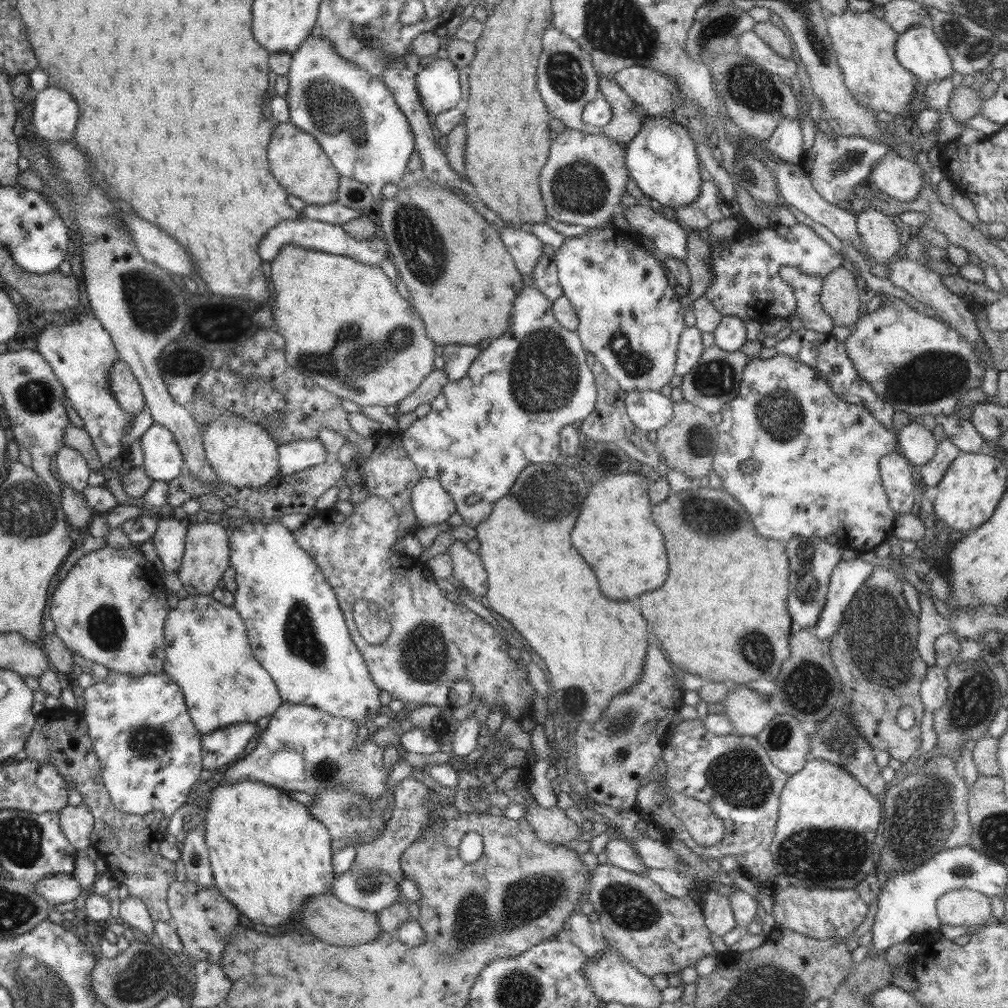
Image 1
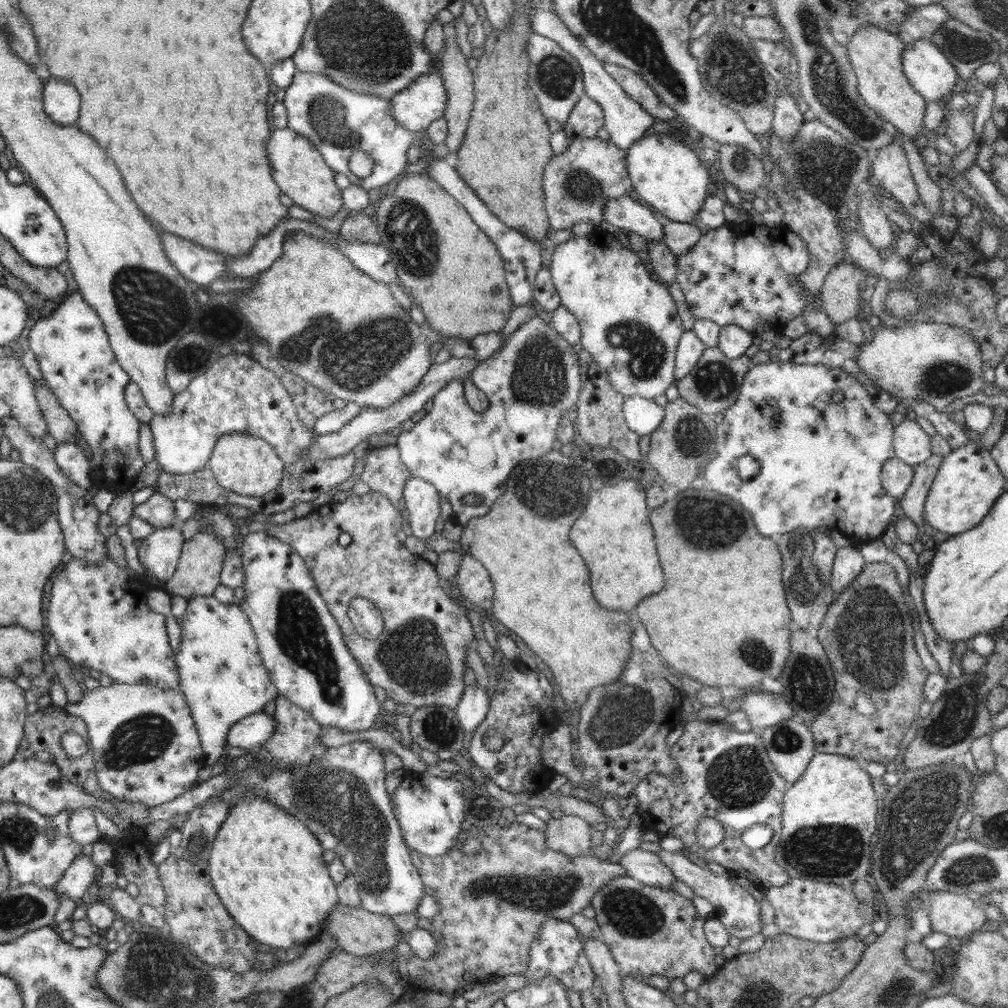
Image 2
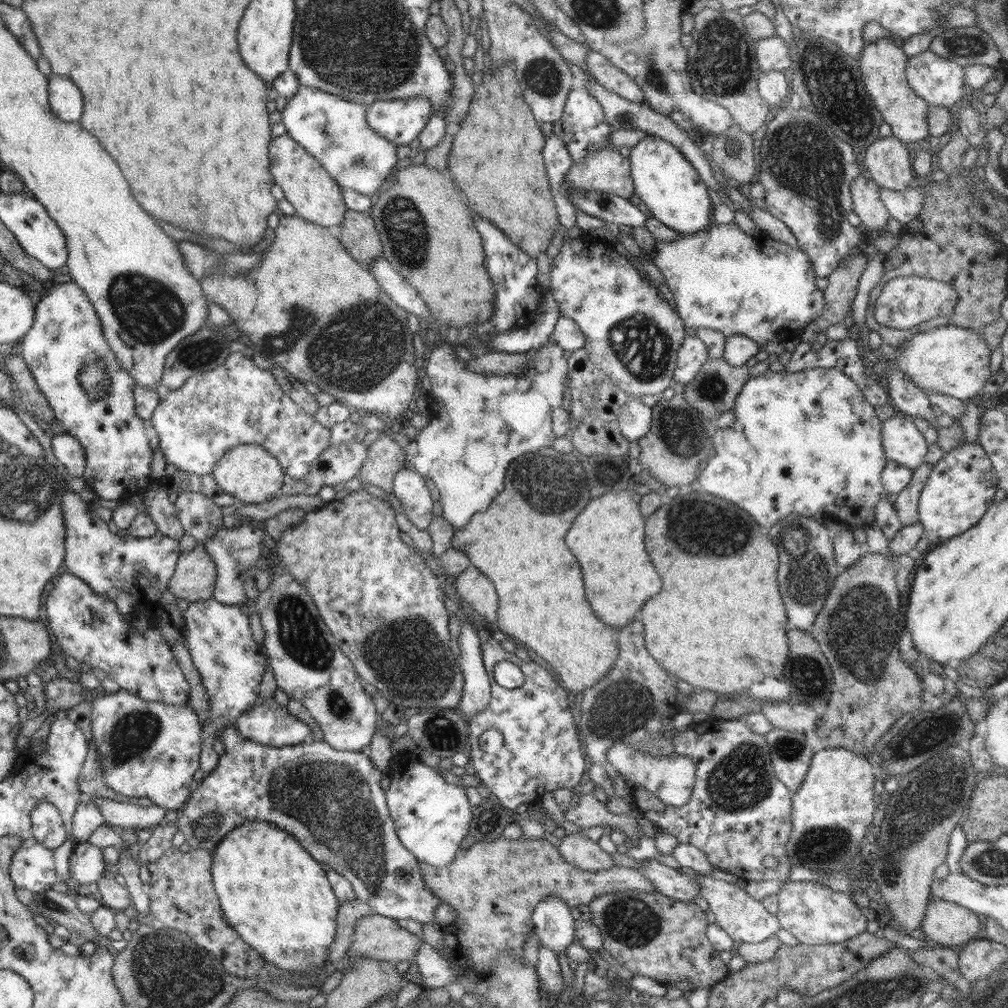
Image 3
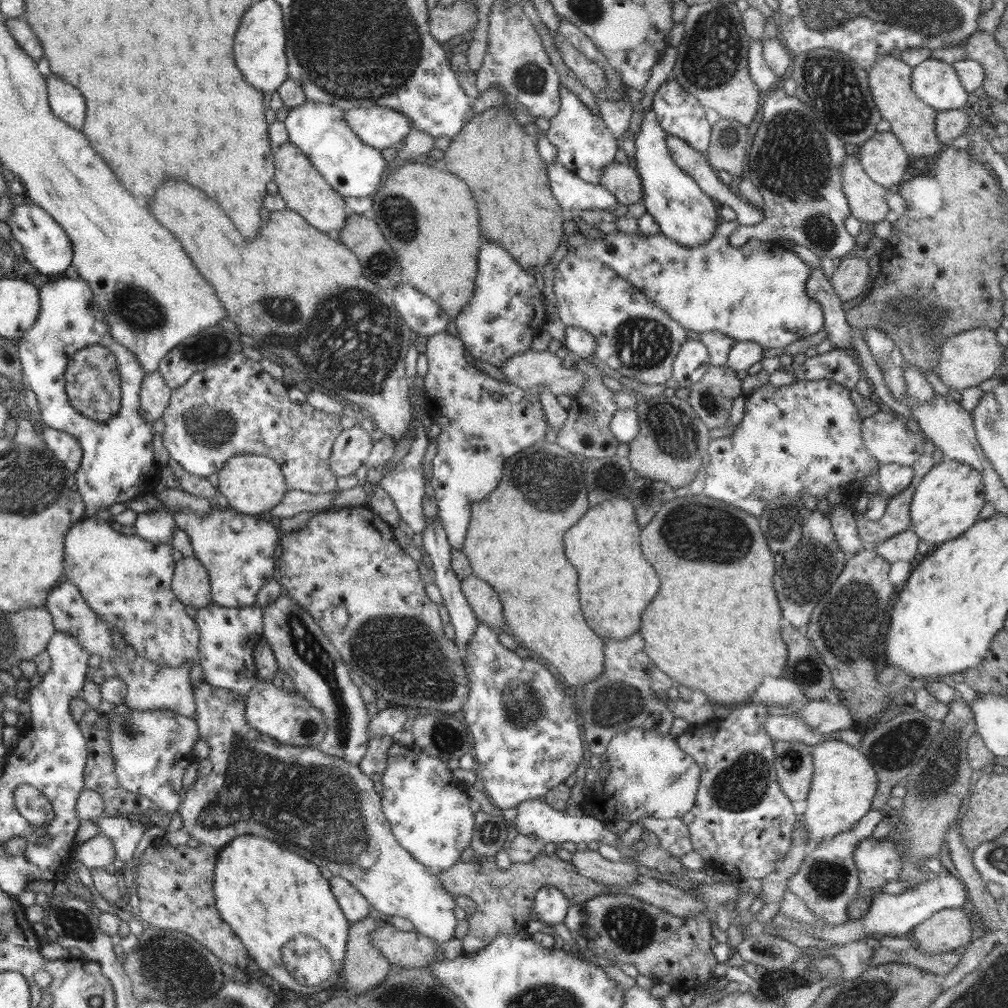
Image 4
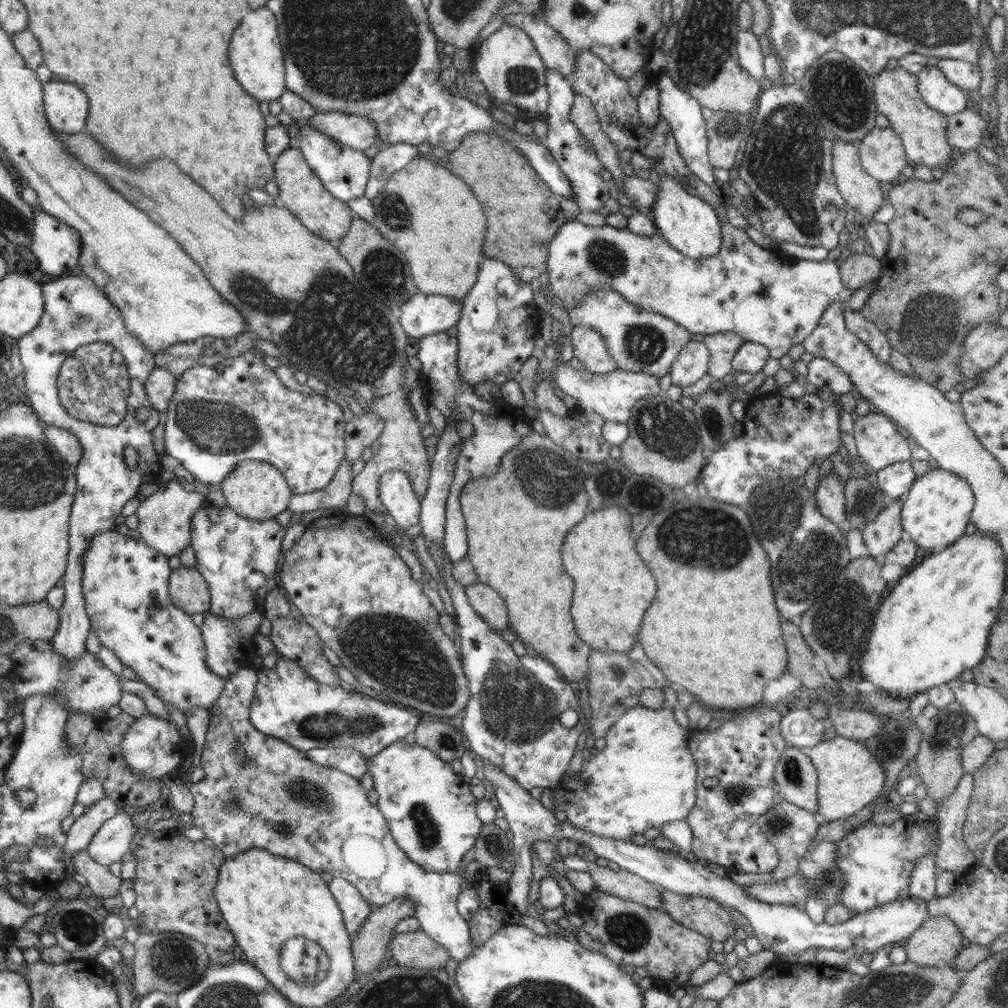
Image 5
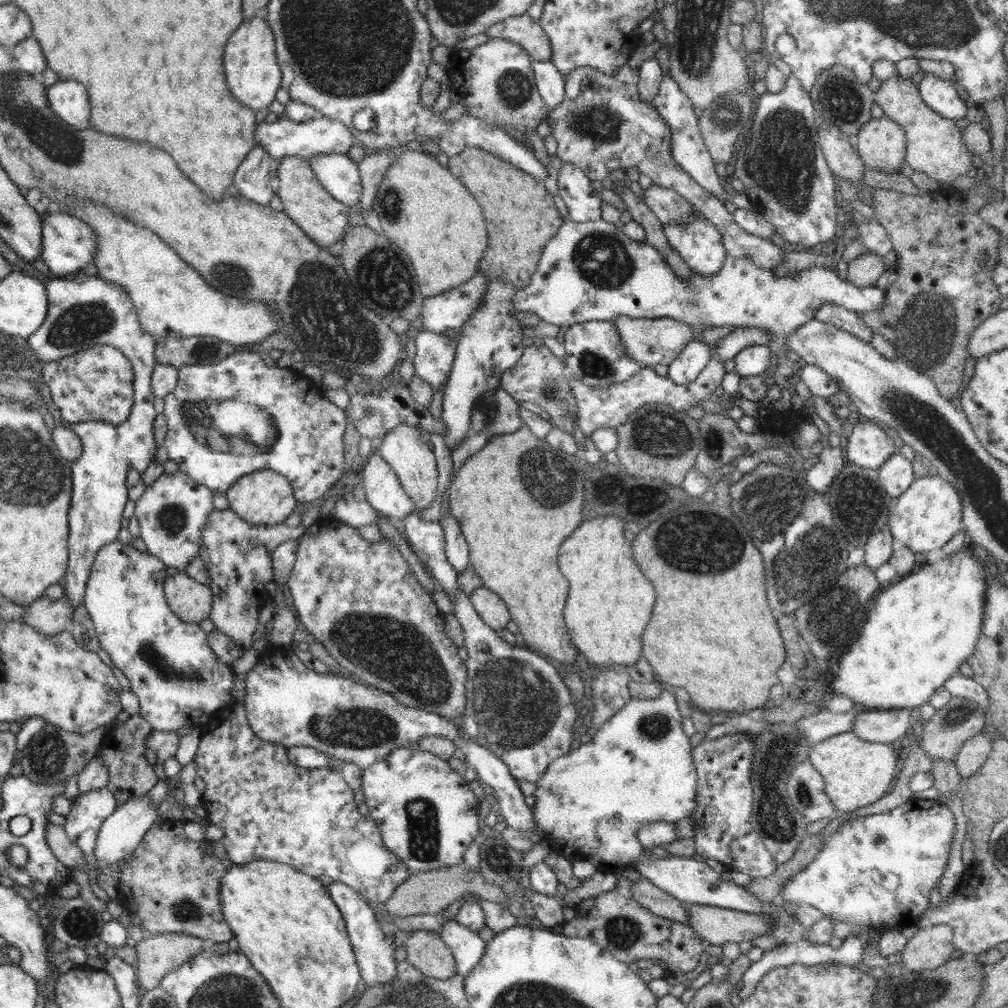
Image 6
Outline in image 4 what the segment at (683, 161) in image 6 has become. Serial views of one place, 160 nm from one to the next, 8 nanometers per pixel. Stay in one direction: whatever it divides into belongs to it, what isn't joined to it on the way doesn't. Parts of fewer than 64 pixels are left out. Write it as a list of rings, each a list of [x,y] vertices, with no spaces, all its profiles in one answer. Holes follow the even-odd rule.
[[[674,78],[663,82],[653,96],[651,109],[655,112],[657,121],[667,135],[676,136],[684,143],[688,143],[694,151],[705,154],[711,138],[711,126],[706,120],[706,109],[698,102],[698,99],[686,92]]]

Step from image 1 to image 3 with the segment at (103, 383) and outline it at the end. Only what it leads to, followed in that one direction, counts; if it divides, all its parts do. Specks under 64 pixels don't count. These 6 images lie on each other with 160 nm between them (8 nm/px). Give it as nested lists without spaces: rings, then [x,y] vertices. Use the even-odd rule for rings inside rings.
[[[74,282],[50,288],[48,294],[35,304],[33,325],[17,347],[38,388],[52,407],[56,421],[65,428],[65,432],[77,438],[84,449],[84,482],[99,498],[106,500],[126,502],[132,495],[144,494],[153,480],[153,450],[144,432],[143,419],[136,415],[134,408],[137,382],[117,361],[104,336],[97,312],[84,291]],[[48,323],[56,324],[58,334],[46,331]],[[94,361],[102,362],[111,382],[101,398],[89,398],[78,382],[81,368]]]

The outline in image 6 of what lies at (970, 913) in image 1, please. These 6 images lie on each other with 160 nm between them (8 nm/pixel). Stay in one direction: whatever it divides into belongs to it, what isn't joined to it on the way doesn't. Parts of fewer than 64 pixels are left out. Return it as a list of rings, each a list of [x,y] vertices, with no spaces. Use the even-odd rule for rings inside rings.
[[[946,924],[920,927],[901,950],[902,967],[914,972],[934,970],[954,954],[953,930]]]

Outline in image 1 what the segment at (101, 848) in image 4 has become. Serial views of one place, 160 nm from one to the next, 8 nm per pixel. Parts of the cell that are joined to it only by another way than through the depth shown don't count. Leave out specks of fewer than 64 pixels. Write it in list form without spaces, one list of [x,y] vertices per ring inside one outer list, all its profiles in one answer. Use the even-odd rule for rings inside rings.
[[[73,873],[57,874],[43,878],[35,883],[36,894],[51,906],[64,903],[75,903],[81,894],[80,883]]]

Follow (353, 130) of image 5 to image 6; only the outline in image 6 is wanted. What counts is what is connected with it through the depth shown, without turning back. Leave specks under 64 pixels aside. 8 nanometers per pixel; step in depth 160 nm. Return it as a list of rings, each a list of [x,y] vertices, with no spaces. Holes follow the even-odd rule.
[[[322,116],[302,122],[288,118],[278,118],[271,123],[262,121],[256,125],[254,140],[258,146],[268,151],[268,155],[272,157],[272,161],[276,161],[276,164],[284,157],[290,156],[308,161],[317,155],[346,155],[352,146],[358,145],[354,134],[343,122]]]

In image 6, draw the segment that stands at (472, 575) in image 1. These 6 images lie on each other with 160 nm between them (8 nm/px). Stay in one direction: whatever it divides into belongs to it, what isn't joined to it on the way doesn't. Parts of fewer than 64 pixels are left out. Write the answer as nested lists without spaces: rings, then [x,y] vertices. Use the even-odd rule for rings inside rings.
[[[484,586],[474,589],[469,599],[483,622],[495,632],[500,632],[511,622],[506,603],[493,590]]]

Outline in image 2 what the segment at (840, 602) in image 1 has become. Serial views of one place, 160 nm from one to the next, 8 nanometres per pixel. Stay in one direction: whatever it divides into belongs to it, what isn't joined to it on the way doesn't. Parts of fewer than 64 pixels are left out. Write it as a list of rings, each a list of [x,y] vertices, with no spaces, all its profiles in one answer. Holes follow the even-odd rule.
[[[854,543],[837,549],[831,578],[835,598],[860,574],[865,563],[862,553]]]

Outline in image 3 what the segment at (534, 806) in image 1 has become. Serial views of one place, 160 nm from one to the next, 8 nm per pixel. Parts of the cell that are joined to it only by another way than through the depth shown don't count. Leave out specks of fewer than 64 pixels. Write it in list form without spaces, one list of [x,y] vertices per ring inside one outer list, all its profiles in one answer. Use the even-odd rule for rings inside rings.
[[[580,830],[574,835],[564,835],[560,839],[558,850],[561,857],[576,868],[596,872],[614,866],[611,854],[604,851],[597,841],[589,839],[586,830]]]

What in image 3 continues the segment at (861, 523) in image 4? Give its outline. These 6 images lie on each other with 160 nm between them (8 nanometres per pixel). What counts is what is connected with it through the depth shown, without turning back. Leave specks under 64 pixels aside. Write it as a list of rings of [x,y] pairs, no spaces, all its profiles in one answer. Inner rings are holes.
[[[924,462],[913,470],[910,482],[899,493],[893,496],[897,515],[903,526],[919,523],[918,503],[926,479],[932,472],[934,464]]]

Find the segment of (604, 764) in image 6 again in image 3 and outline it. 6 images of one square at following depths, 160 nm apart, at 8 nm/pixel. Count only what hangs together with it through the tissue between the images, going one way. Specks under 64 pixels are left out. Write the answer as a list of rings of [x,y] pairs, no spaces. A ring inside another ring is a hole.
[[[617,742],[607,752],[607,758],[614,769],[618,770],[631,790],[641,786],[650,794],[655,794],[668,806],[684,806],[690,800],[695,783],[696,766],[690,758],[672,752],[670,756],[654,758],[636,750],[635,746],[625,742]]]

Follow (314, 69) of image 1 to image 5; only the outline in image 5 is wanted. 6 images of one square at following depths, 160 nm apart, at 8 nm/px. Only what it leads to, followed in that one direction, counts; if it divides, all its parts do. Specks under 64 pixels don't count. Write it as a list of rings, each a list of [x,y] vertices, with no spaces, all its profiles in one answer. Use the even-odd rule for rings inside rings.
[[[311,116],[293,121],[299,128],[298,139],[296,139],[297,146],[310,169],[322,181],[330,195],[341,202],[348,203],[350,200],[365,197],[365,188],[370,180],[372,160],[363,151],[354,151],[354,149],[334,143],[334,140],[326,137],[321,130],[311,126],[310,119]]]

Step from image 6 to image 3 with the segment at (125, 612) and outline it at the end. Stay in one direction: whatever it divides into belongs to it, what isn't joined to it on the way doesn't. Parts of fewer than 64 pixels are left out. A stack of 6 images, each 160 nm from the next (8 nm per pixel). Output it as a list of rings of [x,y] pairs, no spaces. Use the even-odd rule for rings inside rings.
[[[67,482],[66,486],[63,498],[65,572],[81,578],[96,594],[108,600],[114,600],[120,592],[128,592],[135,600],[136,610],[146,615],[148,627],[158,629],[170,648],[176,643],[187,645],[185,619],[168,588],[181,552],[180,539],[170,538],[160,531],[150,538],[120,537],[108,529],[107,522],[89,510],[90,503],[82,501]]]

